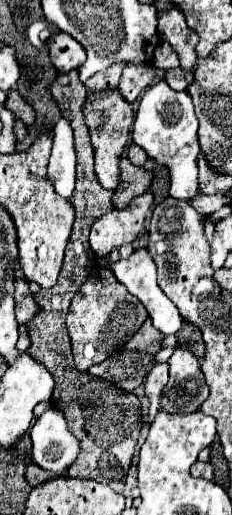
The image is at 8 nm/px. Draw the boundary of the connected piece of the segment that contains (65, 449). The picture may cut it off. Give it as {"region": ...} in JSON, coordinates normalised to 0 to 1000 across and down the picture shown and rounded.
{"region":[[[211,790],[159,814],[125,845],[142,856],[142,903],[220,918],[280,918],[349,876],[332,849],[289,833],[280,810],[237,790]]]}

